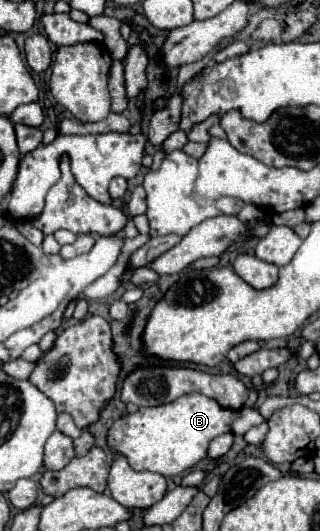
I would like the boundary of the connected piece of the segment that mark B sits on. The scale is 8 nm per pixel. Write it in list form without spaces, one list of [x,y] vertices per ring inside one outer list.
[[[191,392],[177,400],[153,408],[139,408],[113,422],[109,430],[109,446],[113,452],[121,452],[133,470],[149,470],[163,476],[177,476],[207,456],[209,442],[231,430],[237,410],[221,408],[209,396]]]

